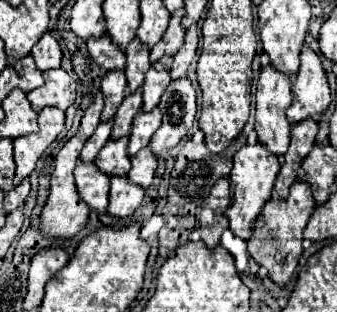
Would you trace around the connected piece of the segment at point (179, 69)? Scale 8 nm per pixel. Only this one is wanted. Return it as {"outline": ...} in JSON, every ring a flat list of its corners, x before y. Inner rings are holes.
{"outline":[[191,24,191,28,187,28,187,34,185,34,185,42,183,46,179,48,179,52,173,56,173,66,171,66,171,78,177,80,181,76,187,74,187,68,195,56,195,50,197,50,197,24]]}

